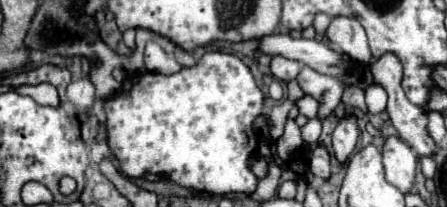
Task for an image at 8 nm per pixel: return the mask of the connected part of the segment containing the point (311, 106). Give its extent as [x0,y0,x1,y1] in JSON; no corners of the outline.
[298,97,320,119]

